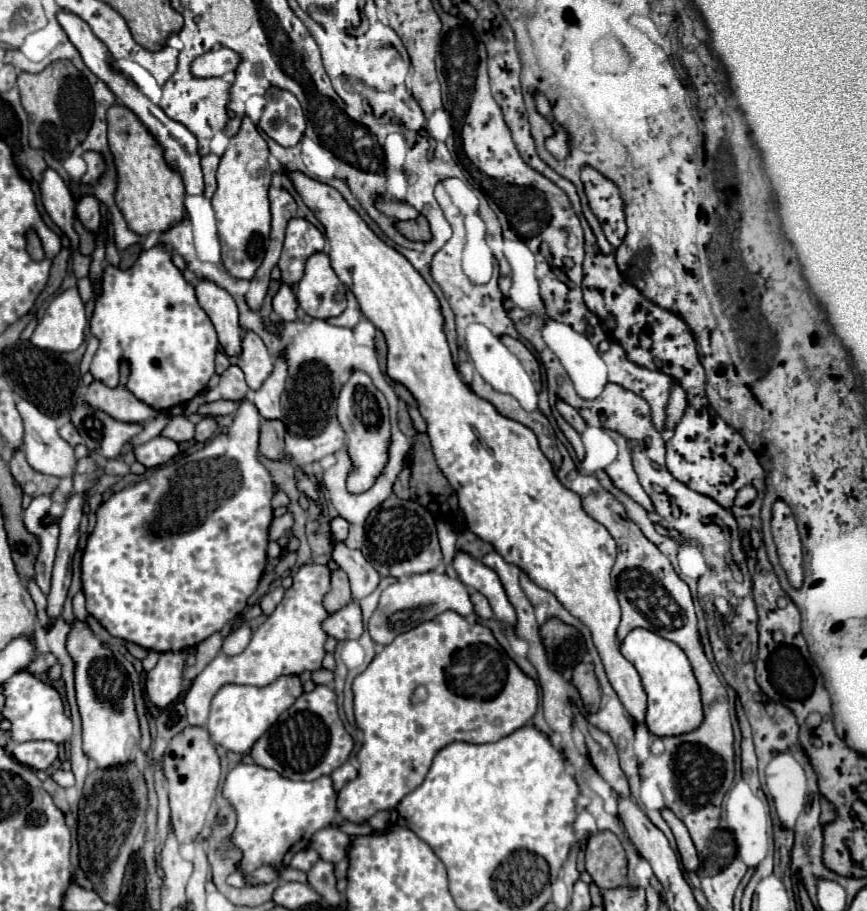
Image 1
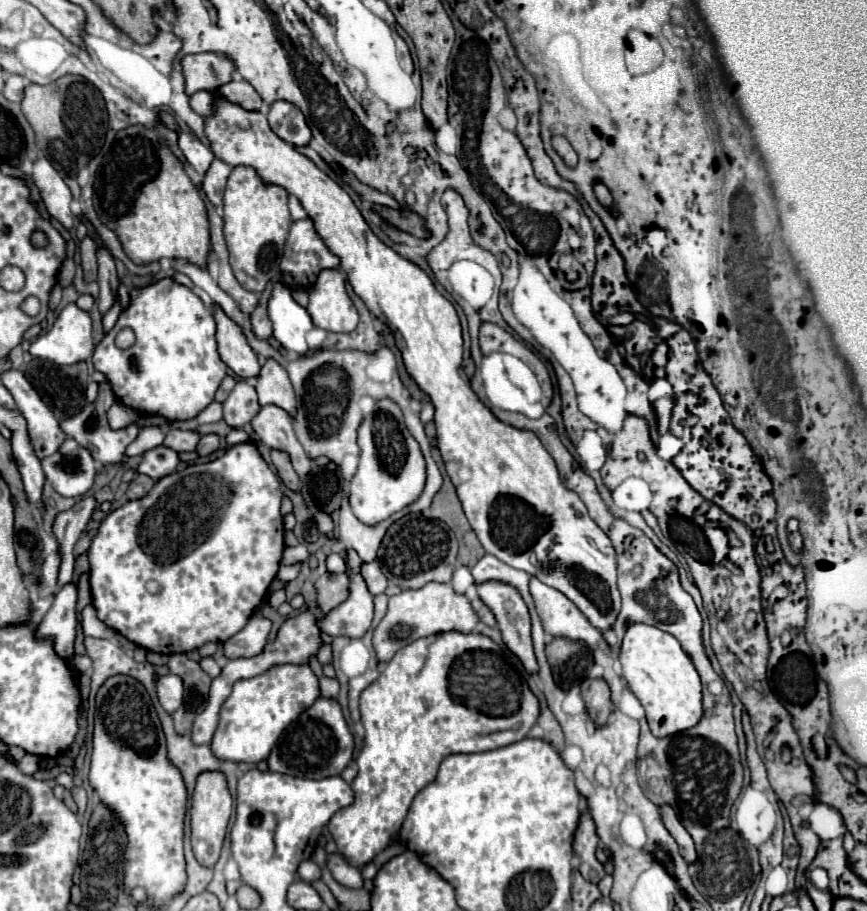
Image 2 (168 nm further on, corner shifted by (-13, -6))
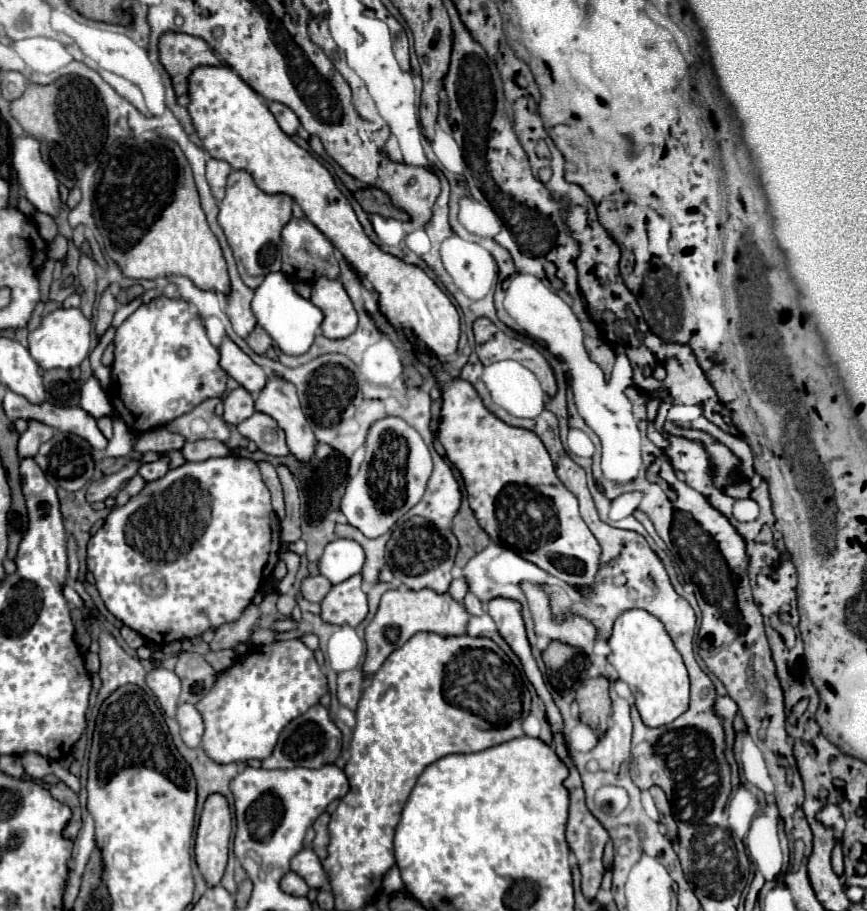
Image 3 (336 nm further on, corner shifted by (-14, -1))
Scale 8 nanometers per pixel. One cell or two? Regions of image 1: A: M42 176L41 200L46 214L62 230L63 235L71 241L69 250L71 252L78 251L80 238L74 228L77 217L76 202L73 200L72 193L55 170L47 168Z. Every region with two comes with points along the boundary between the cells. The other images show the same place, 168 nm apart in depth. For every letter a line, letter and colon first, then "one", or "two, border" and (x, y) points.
A: one

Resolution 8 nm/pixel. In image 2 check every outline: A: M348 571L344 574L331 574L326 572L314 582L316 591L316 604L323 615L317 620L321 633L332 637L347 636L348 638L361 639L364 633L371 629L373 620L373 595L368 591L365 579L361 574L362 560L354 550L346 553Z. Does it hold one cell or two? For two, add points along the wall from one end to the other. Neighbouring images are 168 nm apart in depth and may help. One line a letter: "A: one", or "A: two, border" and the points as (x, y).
A: two, border (347, 573), (346, 596), (323, 613)

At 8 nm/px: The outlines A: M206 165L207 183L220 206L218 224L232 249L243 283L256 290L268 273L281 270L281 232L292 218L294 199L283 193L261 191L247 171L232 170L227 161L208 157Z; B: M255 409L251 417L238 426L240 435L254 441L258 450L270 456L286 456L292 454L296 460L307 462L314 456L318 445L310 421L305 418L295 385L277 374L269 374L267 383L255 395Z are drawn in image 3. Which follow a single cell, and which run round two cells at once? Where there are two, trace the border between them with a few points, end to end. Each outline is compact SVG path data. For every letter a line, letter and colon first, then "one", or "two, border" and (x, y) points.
A: two, border (232, 170), (225, 181), (225, 192), (220, 202)
B: two, border (256, 411), (264, 412), (274, 420), (283, 431), (287, 448), (291, 453)

